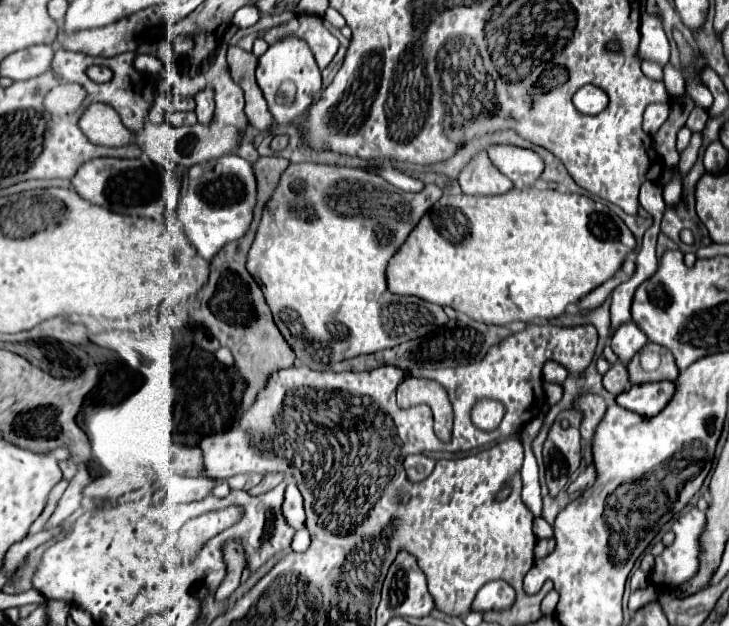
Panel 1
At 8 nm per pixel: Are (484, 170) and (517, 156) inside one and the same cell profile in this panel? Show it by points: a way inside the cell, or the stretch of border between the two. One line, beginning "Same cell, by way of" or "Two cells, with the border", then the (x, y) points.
Two cells, with the border (486, 150), (492, 165), (495, 165), (502, 175), (508, 176), (508, 179), (515, 186)

